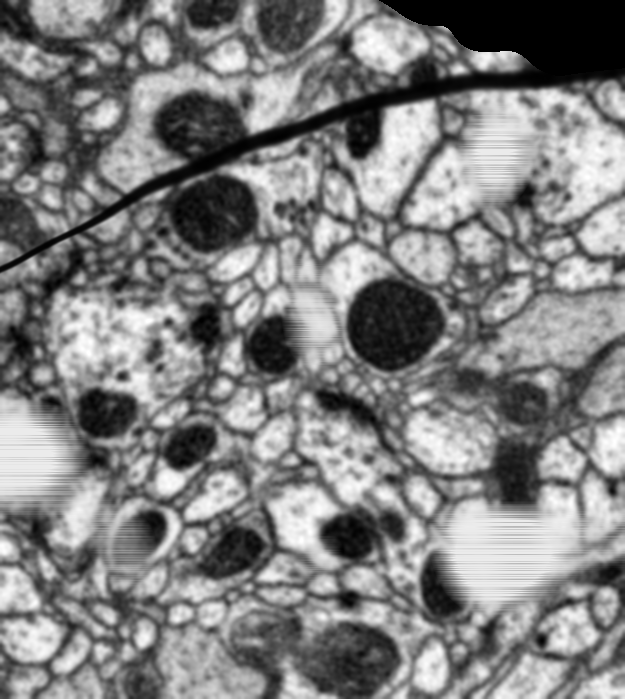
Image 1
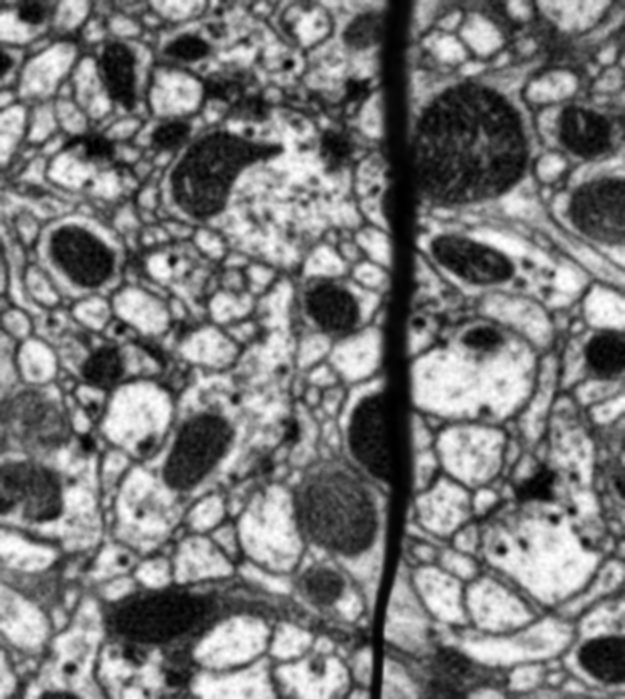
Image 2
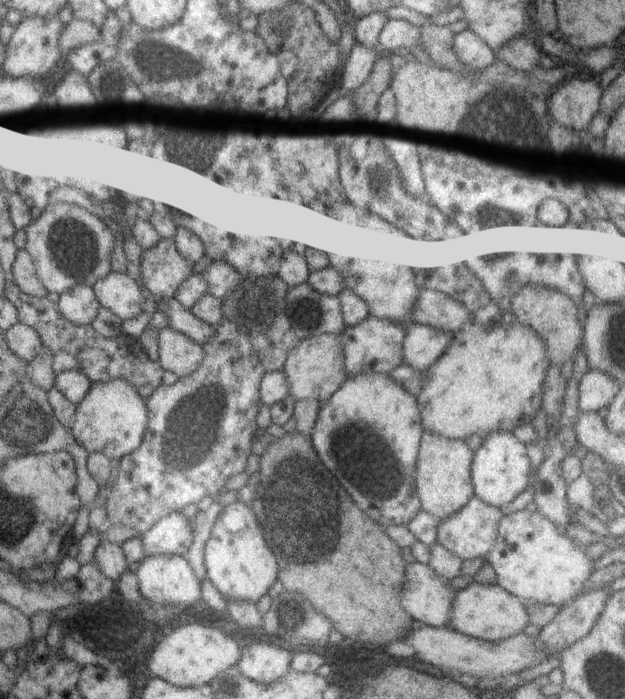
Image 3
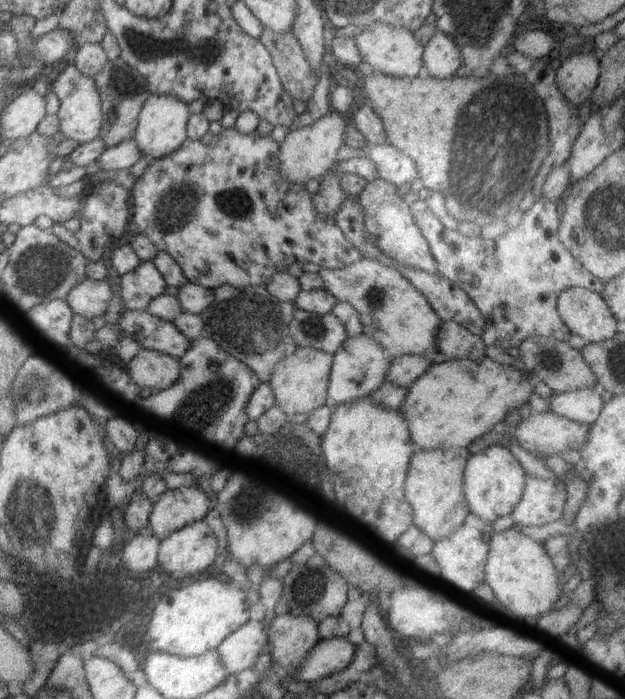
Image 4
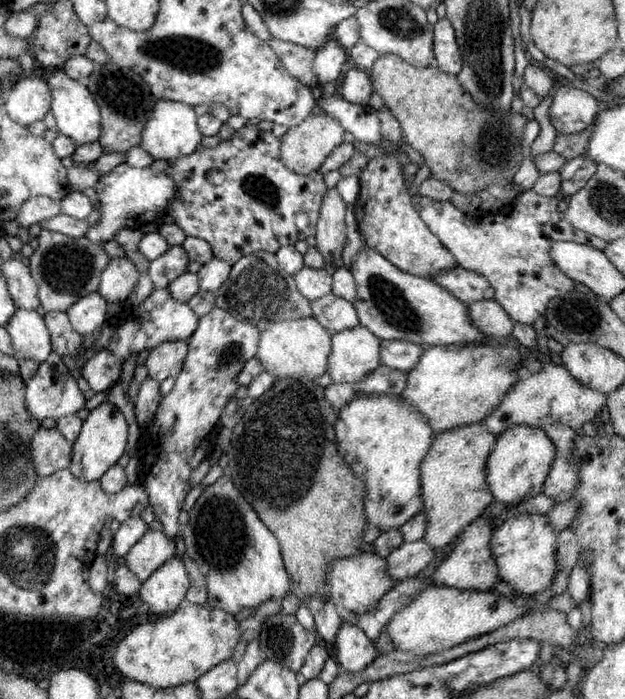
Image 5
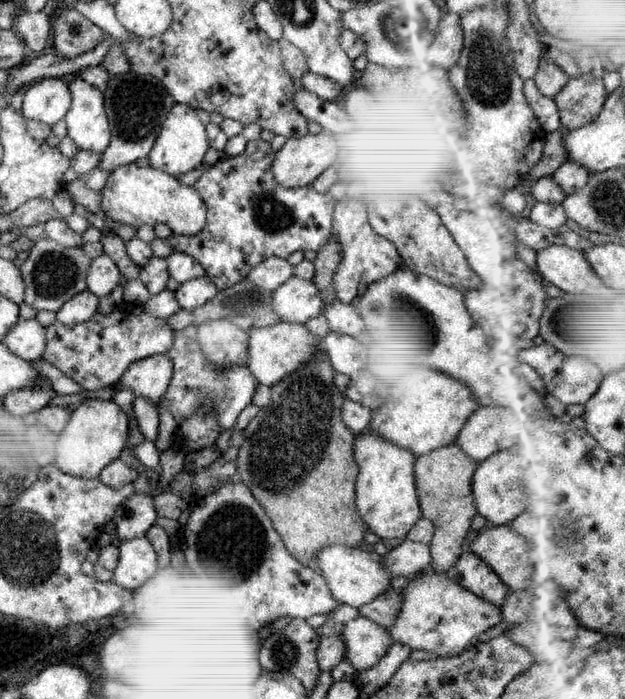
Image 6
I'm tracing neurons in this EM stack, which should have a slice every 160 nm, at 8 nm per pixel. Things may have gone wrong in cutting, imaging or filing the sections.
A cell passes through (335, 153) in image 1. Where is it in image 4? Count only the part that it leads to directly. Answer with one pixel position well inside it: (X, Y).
(456, 401)

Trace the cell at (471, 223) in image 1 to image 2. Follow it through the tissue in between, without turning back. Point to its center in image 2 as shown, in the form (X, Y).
(447, 507)

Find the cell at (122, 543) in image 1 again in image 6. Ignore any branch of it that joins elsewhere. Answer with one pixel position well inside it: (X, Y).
(53, 273)

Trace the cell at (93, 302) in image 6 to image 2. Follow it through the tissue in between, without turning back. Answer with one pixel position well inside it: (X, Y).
(94, 313)

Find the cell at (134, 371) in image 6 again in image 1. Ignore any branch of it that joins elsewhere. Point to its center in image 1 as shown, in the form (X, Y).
(271, 441)

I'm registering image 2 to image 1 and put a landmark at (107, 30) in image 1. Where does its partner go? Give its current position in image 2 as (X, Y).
(550, 29)

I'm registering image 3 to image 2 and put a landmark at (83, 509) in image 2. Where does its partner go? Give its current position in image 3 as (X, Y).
(70, 511)

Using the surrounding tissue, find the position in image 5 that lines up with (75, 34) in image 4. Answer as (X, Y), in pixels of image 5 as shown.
(59, 32)

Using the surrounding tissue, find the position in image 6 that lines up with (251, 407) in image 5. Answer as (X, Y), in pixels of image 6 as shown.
(264, 423)

